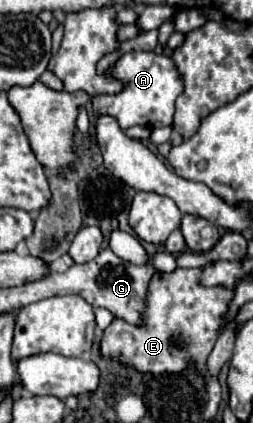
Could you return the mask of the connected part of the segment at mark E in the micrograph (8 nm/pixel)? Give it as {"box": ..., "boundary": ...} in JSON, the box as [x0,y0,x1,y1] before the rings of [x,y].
{"box":[101,267,235,373],"boundary":[[[177,267],[171,273],[153,273],[149,285],[147,285],[147,299],[145,299],[145,309],[143,309],[143,323],[141,325],[131,325],[119,317],[113,319],[113,323],[103,331],[101,337],[101,357],[119,361],[121,365],[133,367],[139,373],[181,373],[189,367],[189,361],[195,365],[195,373],[207,371],[207,357],[219,337],[219,329],[225,323],[229,303],[235,295],[235,289],[227,289],[223,285],[215,287],[205,287],[199,283],[201,279],[201,267],[197,269],[181,269]]]}

